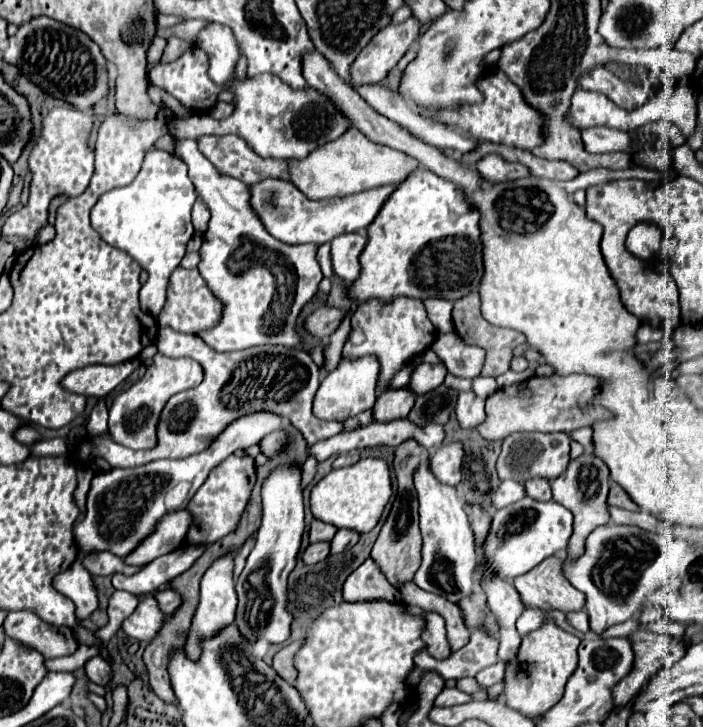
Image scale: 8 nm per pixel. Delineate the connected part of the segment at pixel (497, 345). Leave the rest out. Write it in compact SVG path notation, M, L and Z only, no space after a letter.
M470 292L468 296L456 300L452 318L454 318L454 324L456 324L456 332L460 334L460 338L466 344L474 344L474 346L480 346L480 348L486 350L486 362L484 362L484 368L482 368L482 374L480 376L492 376L492 378L496 378L496 376L504 374L506 370L510 370L512 350L524 342L524 336L520 332L516 332L516 330L498 328L498 326L492 326L490 322L486 322L482 318L482 314L480 314L478 292Z

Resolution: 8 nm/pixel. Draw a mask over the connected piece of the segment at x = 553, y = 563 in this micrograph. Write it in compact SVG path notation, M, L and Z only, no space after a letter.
M550 556L540 566L530 570L524 576L514 578L514 588L520 592L520 600L526 608L542 608L542 610L562 610L562 612L574 612L584 608L584 594L576 590L566 576L562 574L562 558Z

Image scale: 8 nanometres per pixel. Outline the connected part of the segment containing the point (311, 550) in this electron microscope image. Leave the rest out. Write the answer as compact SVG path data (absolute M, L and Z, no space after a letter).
M314 542L306 548L306 552L302 554L302 560L306 564L316 564L324 560L328 554L330 554L330 542Z

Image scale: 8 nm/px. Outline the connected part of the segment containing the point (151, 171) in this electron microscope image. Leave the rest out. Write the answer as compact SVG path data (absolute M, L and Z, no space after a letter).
M154 148L146 154L142 170L132 184L102 194L92 208L92 228L102 236L102 240L128 252L144 270L148 270L150 276L140 290L140 304L142 310L152 316L160 314L160 308L166 302L168 278L186 254L186 244L194 234L190 222L194 200L196 192L188 178L186 164L172 154Z

